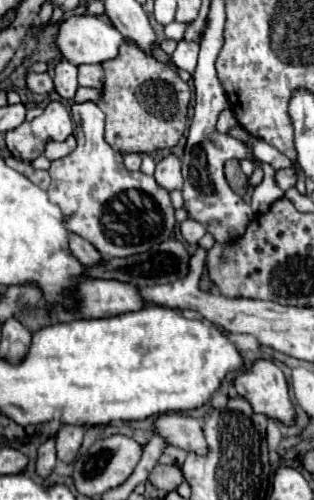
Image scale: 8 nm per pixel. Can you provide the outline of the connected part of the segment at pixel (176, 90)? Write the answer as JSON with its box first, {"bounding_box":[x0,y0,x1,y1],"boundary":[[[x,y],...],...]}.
{"bounding_box":[98,43,192,153],"boundary":[[[124,43],[116,59],[102,63],[106,79],[102,89],[102,101],[98,103],[106,113],[106,143],[120,153],[152,153],[162,149],[172,149],[186,129],[188,105],[192,91],[166,63],[156,63],[156,59],[144,55],[138,47]]]}

